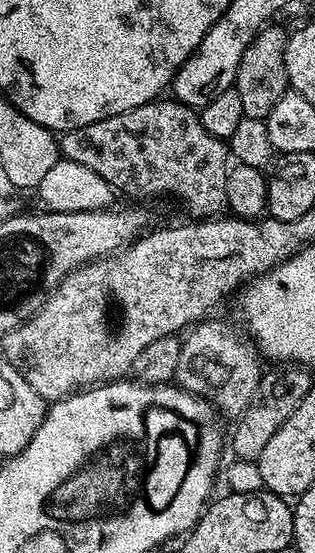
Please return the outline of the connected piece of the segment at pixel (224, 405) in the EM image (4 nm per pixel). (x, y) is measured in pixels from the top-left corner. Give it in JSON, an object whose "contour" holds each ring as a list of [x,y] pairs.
{"contour":[[[201,320],[187,331],[188,339],[185,337],[180,343],[180,355],[174,382],[175,385],[180,386],[183,390],[189,390],[192,394],[210,396],[210,401],[217,411],[223,412],[225,415],[228,413],[232,414],[231,416],[236,416],[241,410],[247,408],[250,400],[254,400],[254,392],[262,377],[261,359],[258,357],[255,345],[241,331],[240,335],[228,322],[212,321]]]}

